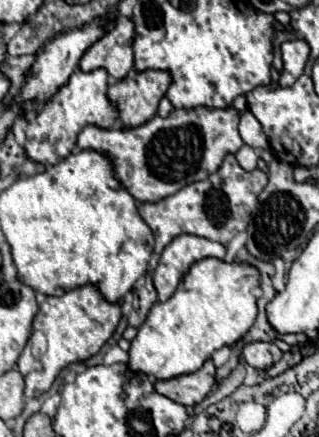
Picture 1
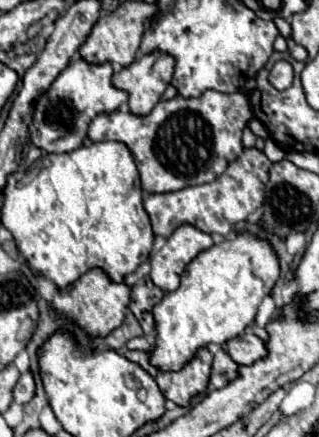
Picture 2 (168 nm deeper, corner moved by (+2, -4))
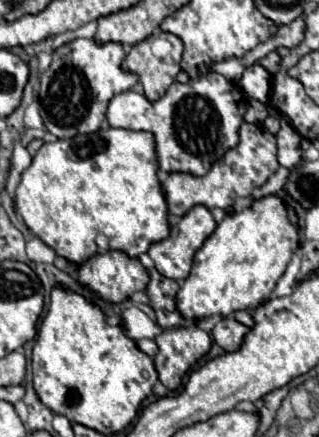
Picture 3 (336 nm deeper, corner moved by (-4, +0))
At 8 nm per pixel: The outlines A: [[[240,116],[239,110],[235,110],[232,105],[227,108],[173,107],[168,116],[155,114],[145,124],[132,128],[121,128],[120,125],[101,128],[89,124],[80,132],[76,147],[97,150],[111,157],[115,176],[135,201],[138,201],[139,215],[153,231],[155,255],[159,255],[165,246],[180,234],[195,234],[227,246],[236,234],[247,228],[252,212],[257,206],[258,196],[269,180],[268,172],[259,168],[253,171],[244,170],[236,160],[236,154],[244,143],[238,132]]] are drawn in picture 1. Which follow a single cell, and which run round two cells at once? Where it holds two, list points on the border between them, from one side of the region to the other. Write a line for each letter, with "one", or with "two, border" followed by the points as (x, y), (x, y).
A: two, border (235, 155), (229, 153), (220, 166), (204, 179), (192, 181), (157, 201), (138, 203)

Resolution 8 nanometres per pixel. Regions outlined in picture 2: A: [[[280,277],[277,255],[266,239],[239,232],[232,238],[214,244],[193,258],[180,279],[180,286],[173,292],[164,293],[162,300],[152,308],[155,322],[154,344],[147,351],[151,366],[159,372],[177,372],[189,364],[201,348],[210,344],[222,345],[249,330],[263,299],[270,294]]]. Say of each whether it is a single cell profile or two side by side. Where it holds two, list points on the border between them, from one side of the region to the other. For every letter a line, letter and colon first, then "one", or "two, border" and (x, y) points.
A: one

